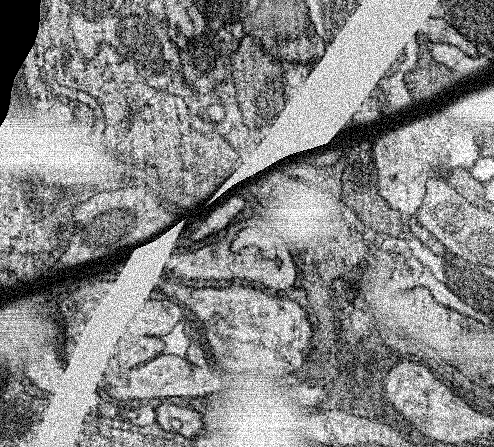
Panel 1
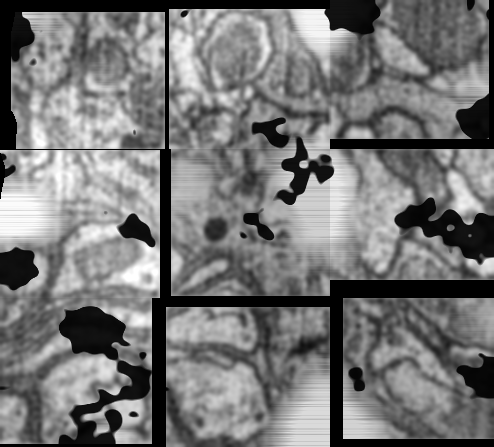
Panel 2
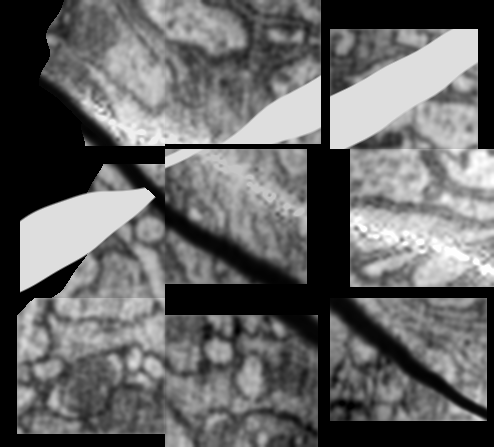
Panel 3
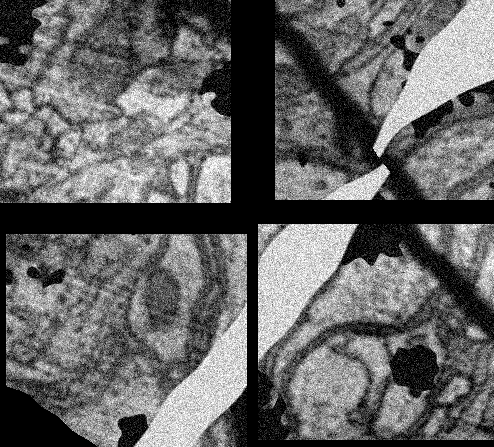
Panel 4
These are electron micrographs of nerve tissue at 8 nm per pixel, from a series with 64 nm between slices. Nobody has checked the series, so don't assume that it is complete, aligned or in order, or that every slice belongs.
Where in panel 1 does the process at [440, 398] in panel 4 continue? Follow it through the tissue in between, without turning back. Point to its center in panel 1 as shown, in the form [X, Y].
[181, 419]

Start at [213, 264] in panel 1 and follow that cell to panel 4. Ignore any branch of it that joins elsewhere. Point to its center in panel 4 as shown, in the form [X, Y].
[282, 186]

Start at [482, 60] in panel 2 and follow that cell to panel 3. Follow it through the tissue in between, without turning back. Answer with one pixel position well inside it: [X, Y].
[81, 390]

